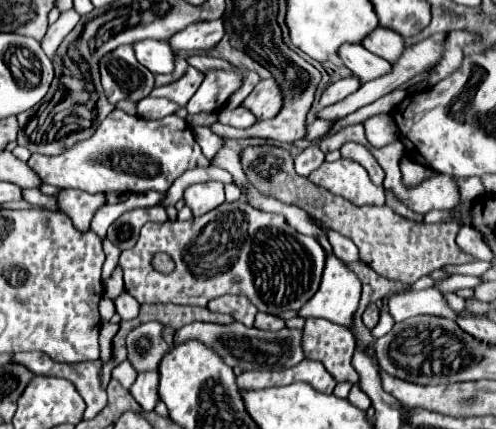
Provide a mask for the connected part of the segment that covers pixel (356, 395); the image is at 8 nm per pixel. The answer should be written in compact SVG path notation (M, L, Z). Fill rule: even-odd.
M355 383L353 387L351 387L351 391L349 391L349 397L347 397L355 407L359 407L359 409L363 409L363 411L367 411L369 409L369 405L371 405L371 399L365 395L365 391L361 391L361 387L359 387L359 383Z

